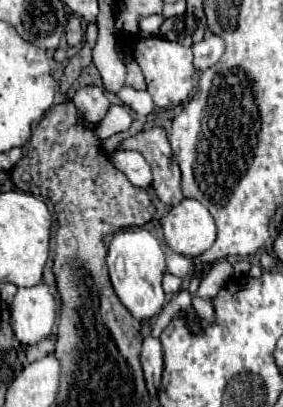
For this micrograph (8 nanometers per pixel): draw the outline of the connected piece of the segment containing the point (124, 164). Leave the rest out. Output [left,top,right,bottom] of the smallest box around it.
[111,150,151,186]

